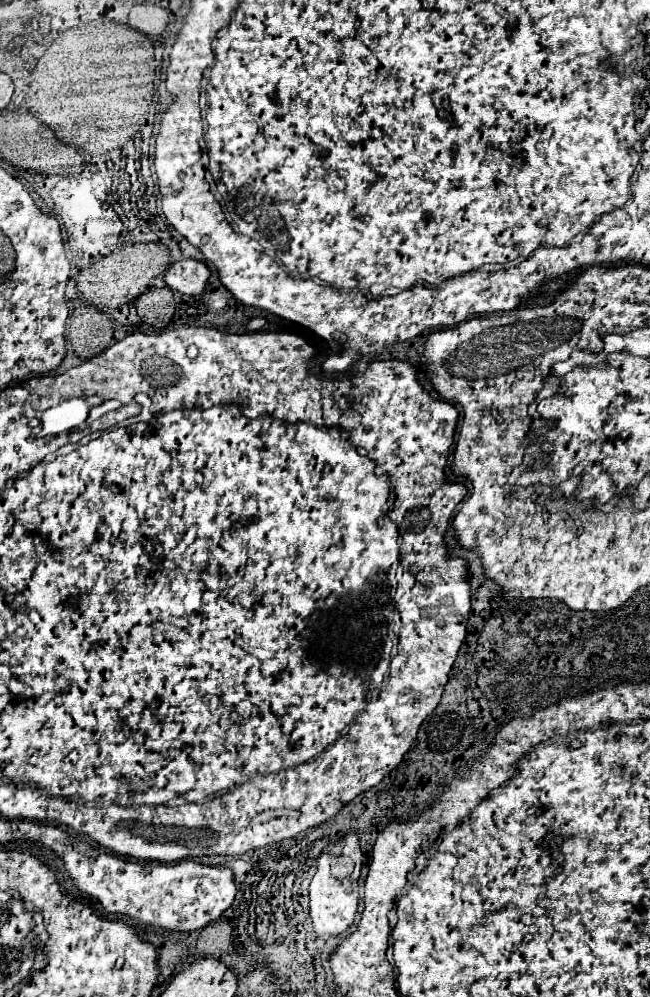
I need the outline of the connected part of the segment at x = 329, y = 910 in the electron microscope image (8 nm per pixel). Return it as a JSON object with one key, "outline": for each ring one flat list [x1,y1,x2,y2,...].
{"outline":[[349,833,341,841,331,843,317,859,317,873,309,887,309,899,311,899,309,913,317,935,339,935,353,925,357,913,357,899,359,899,357,879,361,867,363,867,363,855,355,833]]}

